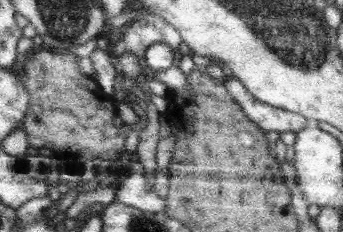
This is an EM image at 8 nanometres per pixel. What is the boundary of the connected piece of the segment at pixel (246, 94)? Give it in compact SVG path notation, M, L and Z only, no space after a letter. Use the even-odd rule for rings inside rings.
M235 76L228 77L223 83L248 118L265 131L296 133L311 124L299 113L275 108L257 100Z

